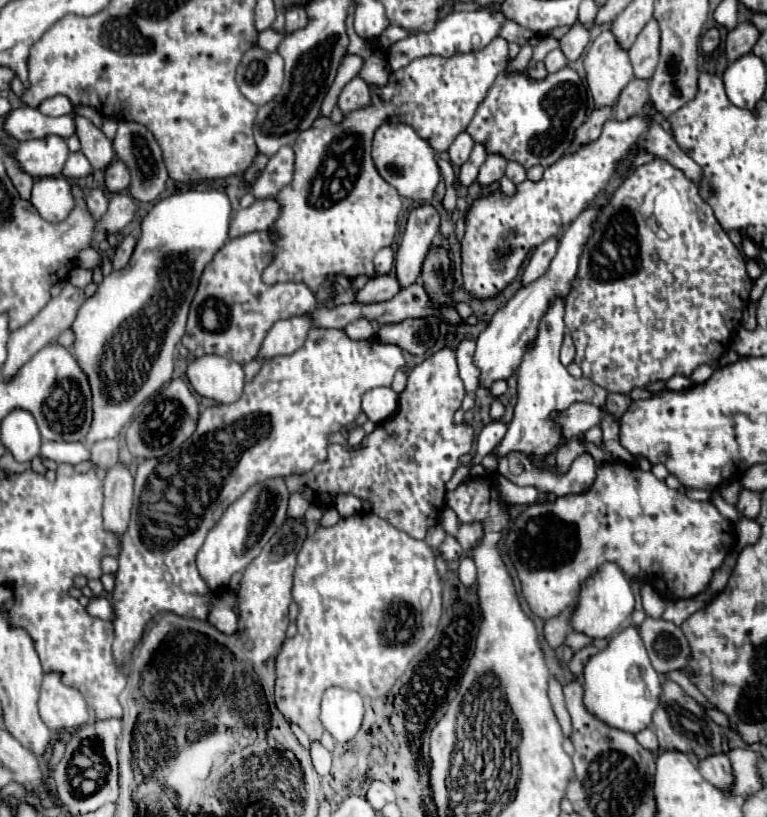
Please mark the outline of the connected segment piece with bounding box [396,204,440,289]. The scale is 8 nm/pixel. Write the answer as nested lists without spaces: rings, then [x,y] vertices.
[[[431,204],[410,211],[402,243],[396,251],[396,277],[402,289],[414,285],[420,275],[424,255],[440,227],[440,213]]]

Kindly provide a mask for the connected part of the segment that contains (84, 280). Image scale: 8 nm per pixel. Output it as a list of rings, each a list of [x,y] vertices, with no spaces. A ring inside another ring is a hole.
[[[74,267],[72,273],[68,275],[68,283],[84,289],[88,283],[92,281],[92,269],[82,269],[82,267]]]

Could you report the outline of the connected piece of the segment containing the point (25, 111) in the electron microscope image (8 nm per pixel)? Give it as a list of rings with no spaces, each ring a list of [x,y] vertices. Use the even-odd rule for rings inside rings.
[[[18,107],[4,119],[4,131],[18,141],[40,139],[46,135],[68,139],[74,133],[74,119],[72,115],[46,117],[34,107]]]

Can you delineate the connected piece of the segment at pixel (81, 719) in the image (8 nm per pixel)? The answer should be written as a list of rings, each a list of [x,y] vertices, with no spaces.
[[[46,673],[40,687],[38,709],[48,729],[70,733],[88,723],[88,709],[82,693],[62,683],[60,673]]]

